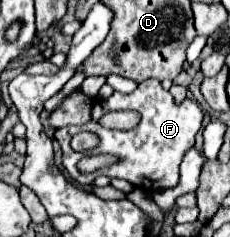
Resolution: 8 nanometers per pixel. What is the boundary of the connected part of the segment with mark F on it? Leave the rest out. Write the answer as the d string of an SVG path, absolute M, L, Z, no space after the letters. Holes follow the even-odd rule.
M147 79L129 95L113 93L107 101L97 99L93 103L93 121L79 125L79 127L61 127L61 131L55 131L55 139L59 141L59 145L63 149L63 167L67 169L71 179L79 185L91 185L97 175L107 175L111 179L115 179L115 177L125 179L139 189L145 189L145 179L157 189L167 189L167 187L175 187L179 182L181 159L183 159L185 151L191 145L195 145L195 133L201 127L201 119L203 119L203 111L195 101L185 99L185 101L181 101L181 105L177 105L173 101L173 95L169 91L165 91L157 79ZM119 109L137 111L141 115L139 125L131 131L111 131L97 123L97 119L101 115L105 115L109 111L119 111ZM79 131L91 131L99 137L99 145L93 149L93 155L95 153L111 153L111 155L121 157L121 161L111 167L105 167L101 171L95 171L91 175L81 175L75 165L83 157L83 153L77 153L69 147L71 137Z

